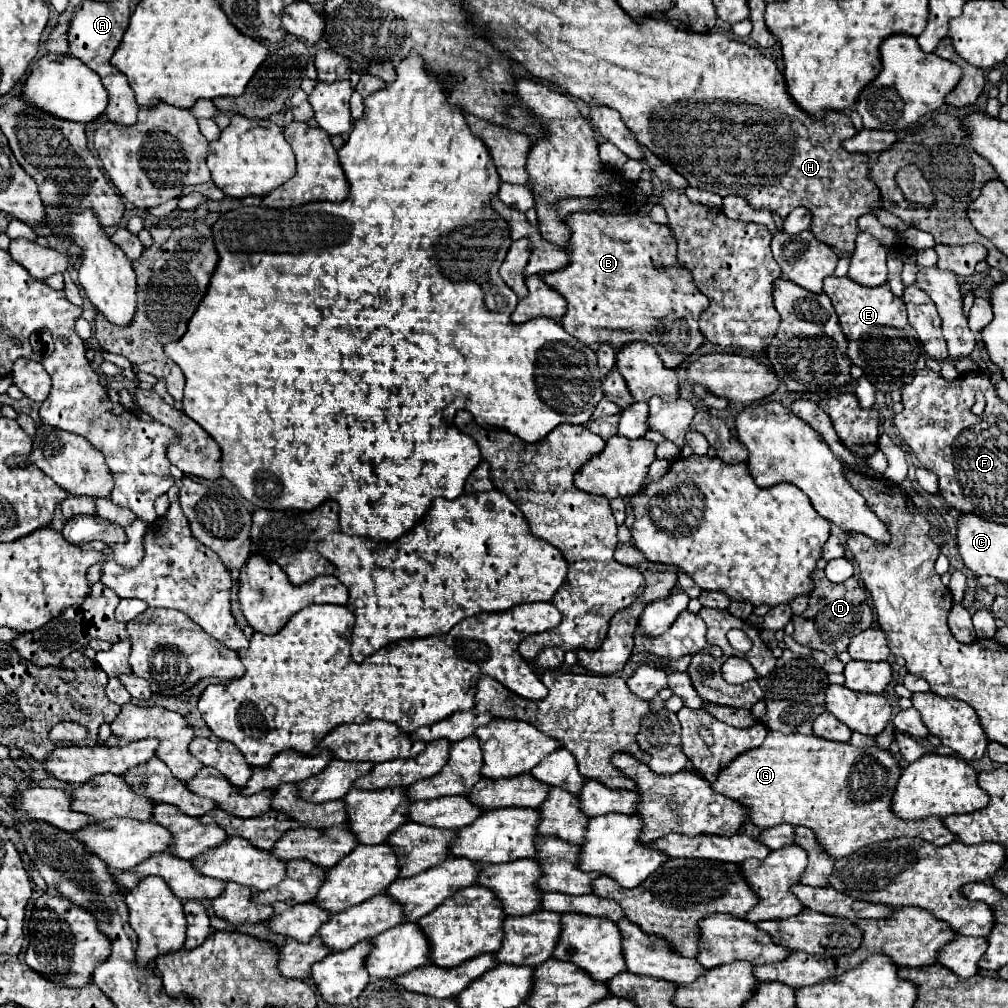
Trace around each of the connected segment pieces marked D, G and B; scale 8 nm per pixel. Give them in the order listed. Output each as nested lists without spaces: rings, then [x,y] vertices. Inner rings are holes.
[[[813,570],[811,580],[815,584],[813,592],[809,594],[809,606],[803,614],[793,616],[791,622],[795,626],[793,638],[807,648],[827,652],[829,656],[837,656],[847,650],[849,640],[859,632],[867,630],[873,624],[873,612],[867,604],[867,592],[857,578],[849,578],[841,584],[827,580],[823,570]]]
[[[771,732],[765,742],[741,754],[733,764],[725,770],[721,770],[719,780],[713,784],[713,788],[719,794],[725,794],[733,800],[739,800],[753,820],[753,824],[761,828],[771,828],[777,824],[793,824],[793,826],[807,826],[815,830],[817,840],[821,840],[823,848],[833,856],[849,856],[851,852],[857,852],[863,846],[899,838],[899,836],[917,836],[921,840],[927,840],[935,846],[945,846],[957,840],[957,836],[947,830],[943,820],[939,816],[929,816],[925,820],[903,820],[893,812],[893,794],[897,780],[901,776],[901,766],[897,764],[897,758],[891,754],[891,750],[883,750],[879,746],[869,748],[857,748],[849,742],[833,742],[819,738],[815,734],[781,734]]]
[[[573,212],[567,216],[565,224],[569,228],[569,264],[561,270],[543,274],[545,284],[567,300],[567,314],[563,316],[565,332],[585,346],[609,342],[615,348],[621,348],[627,342],[643,340],[657,350],[659,358],[669,368],[677,368],[703,344],[705,338],[699,332],[697,318],[709,302],[695,286],[691,272],[677,266],[677,244],[673,232],[665,224],[655,224],[645,214],[611,216],[601,212]],[[655,338],[661,338],[661,346],[655,344]]]

